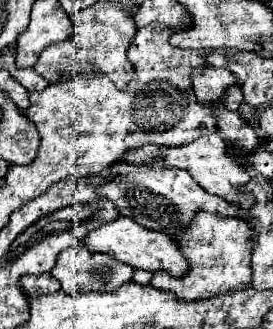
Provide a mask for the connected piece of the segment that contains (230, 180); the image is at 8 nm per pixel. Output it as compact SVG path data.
M218 133L212 135L204 135L192 143L180 145L180 147L158 147L152 143L146 143L142 147L134 147L128 149L122 155L124 161L128 163L148 163L148 165L156 165L156 167L176 167L176 169L184 169L188 171L198 183L200 187L204 187L208 193L212 195L220 195L226 201L232 201L234 205L240 205L240 217L248 217L248 209L252 209L252 205L256 205L256 199L252 197L252 193L242 191L242 185L246 185L246 171L240 169L238 161L226 153L224 141Z

